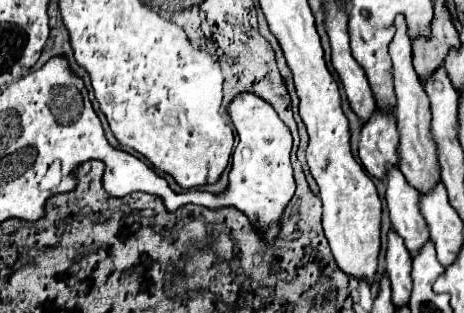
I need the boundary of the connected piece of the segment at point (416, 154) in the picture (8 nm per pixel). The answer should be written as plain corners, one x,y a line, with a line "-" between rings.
403,16
395,18
395,36
389,44
389,56
393,62
391,74
393,74
393,86
395,86
395,116
397,116
397,130
399,130
399,170
407,178
407,182
417,188
419,192
431,190
435,182
439,182
439,164
437,164
437,152
435,144
431,138
429,122
431,122
431,112
429,112
429,100
423,92
419,74
415,72
411,64
411,42
407,36
407,24

